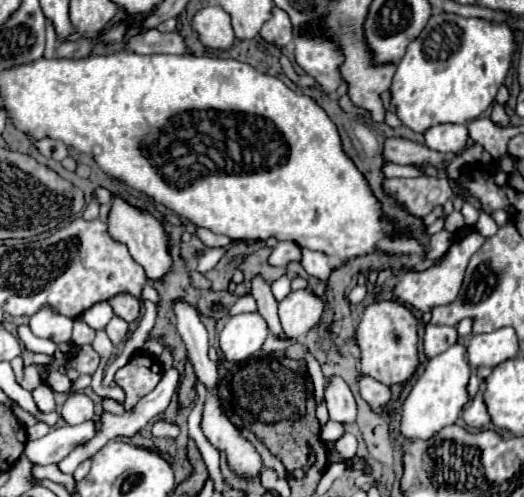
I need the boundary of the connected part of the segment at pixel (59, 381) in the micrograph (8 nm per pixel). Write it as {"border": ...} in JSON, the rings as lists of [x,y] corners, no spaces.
{"border":[[[46,369],[46,383],[48,383],[54,391],[58,391],[58,393],[68,391],[70,385],[72,385],[72,381],[68,379],[68,375],[62,373],[62,371],[56,371],[56,369]]]}

